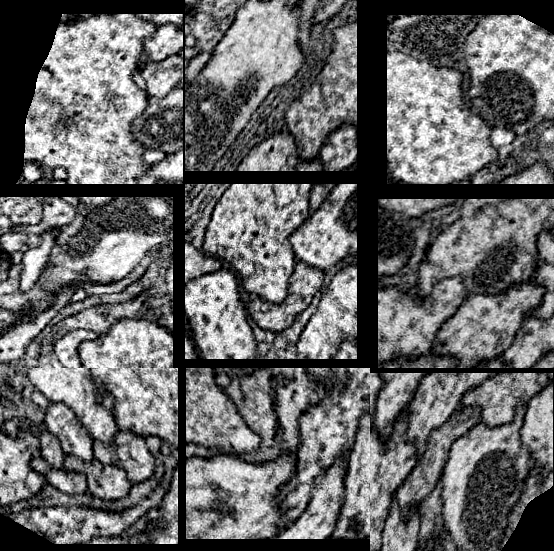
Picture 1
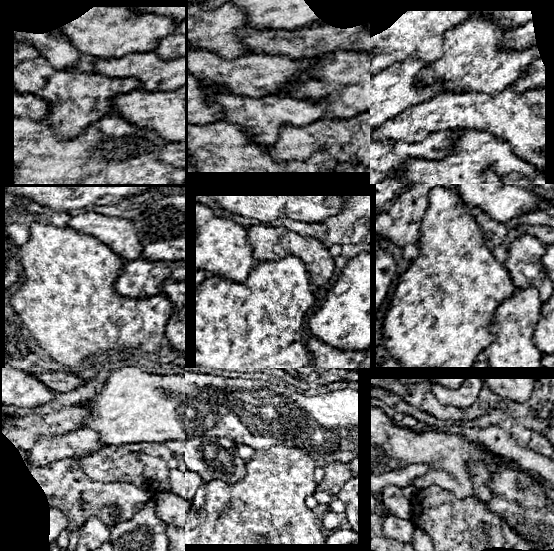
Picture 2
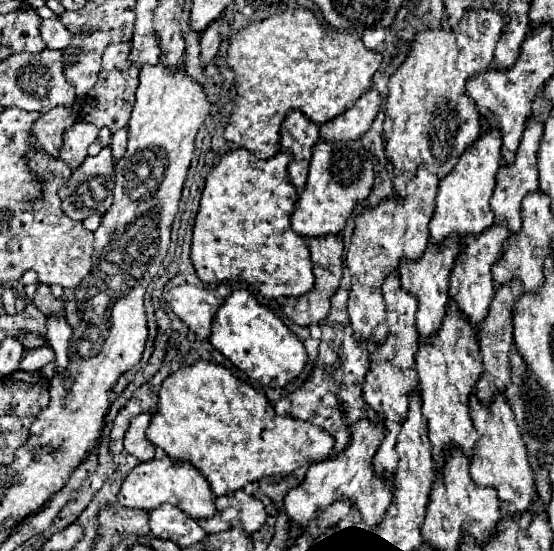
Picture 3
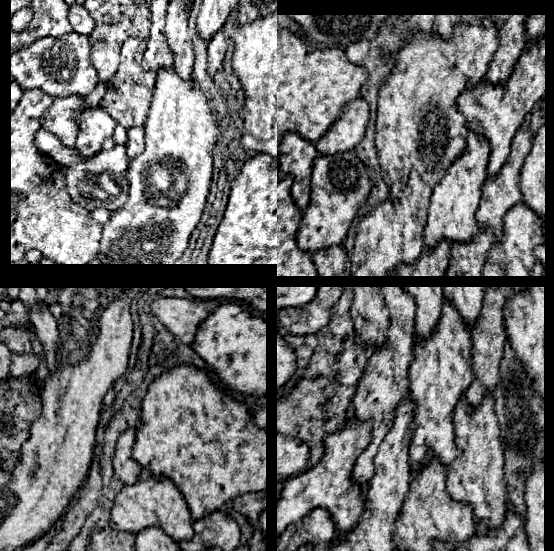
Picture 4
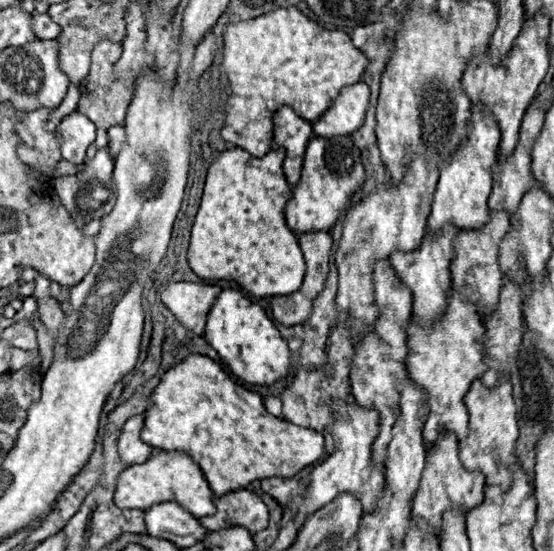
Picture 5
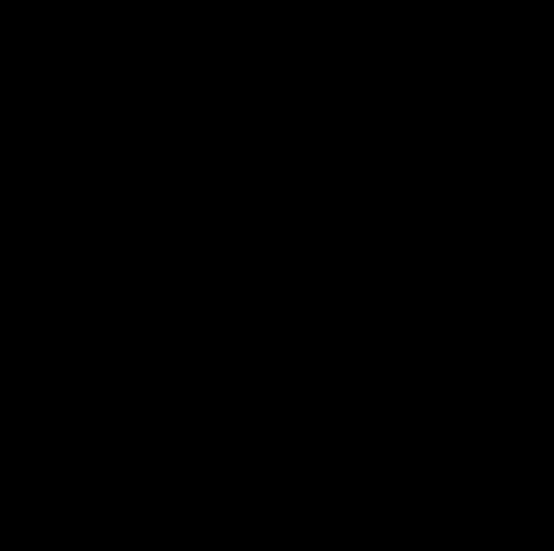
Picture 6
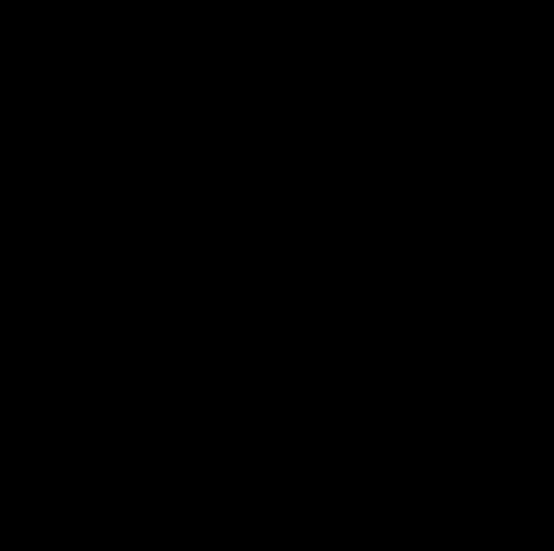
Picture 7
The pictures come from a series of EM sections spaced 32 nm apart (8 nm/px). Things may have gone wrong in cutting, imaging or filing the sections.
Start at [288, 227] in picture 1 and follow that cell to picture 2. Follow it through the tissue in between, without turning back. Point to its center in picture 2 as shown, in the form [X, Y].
[255, 329]

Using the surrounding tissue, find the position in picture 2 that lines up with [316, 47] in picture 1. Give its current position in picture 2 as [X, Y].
[94, 365]

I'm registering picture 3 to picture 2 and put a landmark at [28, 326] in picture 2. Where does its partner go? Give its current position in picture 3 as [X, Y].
[279, 16]

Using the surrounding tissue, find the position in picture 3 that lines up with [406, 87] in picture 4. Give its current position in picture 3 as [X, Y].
[417, 73]

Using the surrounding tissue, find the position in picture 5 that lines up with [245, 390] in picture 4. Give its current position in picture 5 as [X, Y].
[256, 381]

